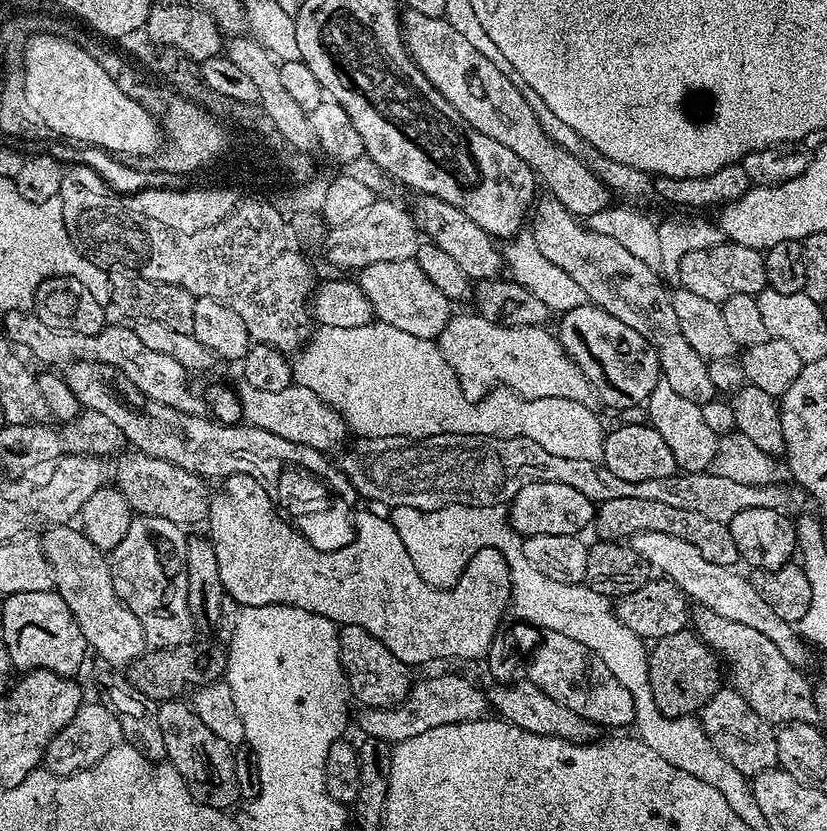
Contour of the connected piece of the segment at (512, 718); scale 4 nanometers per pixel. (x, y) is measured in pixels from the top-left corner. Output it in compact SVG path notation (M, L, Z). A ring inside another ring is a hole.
M517 680L496 682L493 685L492 689L487 689L486 695L495 715L522 730L543 736L557 736L571 744L591 744L601 735L599 724L591 724L589 720L582 718L582 714L574 714L574 710L562 706L562 702L554 702L553 696L544 692L539 683Z

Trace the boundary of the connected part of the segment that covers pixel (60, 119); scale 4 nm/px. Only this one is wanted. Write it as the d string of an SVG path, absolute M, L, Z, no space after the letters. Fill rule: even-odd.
M44 32L27 38L28 45L23 45L22 53L28 100L47 131L49 128L65 141L102 148L124 158L143 158L160 152L162 129L157 117L138 106L134 98L126 98L126 94L114 86L110 74L106 74L82 46Z

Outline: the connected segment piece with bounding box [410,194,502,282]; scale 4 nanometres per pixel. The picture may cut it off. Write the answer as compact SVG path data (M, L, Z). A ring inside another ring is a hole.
M423 194L415 197L416 201L410 204L412 219L416 222L416 227L431 243L438 246L438 250L443 250L454 258L454 262L466 274L469 281L479 282L482 280L494 280L502 272L502 252L493 237L489 236L478 222L466 218L458 206L450 206L450 202L442 202L442 198L425 196Z

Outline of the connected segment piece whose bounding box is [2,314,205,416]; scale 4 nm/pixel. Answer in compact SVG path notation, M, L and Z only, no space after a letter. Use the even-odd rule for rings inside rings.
M8 314L3 317L3 335L17 349L25 353L33 352L44 366L67 366L77 360L97 360L116 369L125 376L142 394L146 394L154 402L162 402L179 412L188 412L191 416L199 416L205 411L204 401L199 395L192 393L188 385L190 374L179 362L174 362L170 354L158 354L158 350L150 350L138 339L135 327L112 328L106 326L96 336L75 336L69 332L52 332L35 314Z

